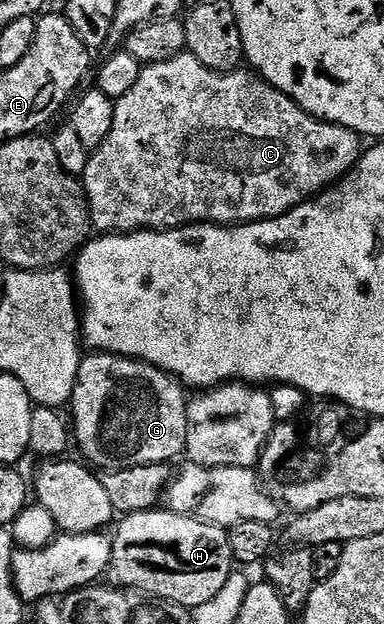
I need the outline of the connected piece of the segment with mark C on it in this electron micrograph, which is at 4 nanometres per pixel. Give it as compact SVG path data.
M183 52L167 58L165 62L143 65L142 74L134 87L123 98L117 99L110 134L102 145L91 153L86 163L84 185L90 200L90 220L98 232L137 232L140 230L165 230L188 226L199 222L215 224L241 224L260 222L263 218L278 218L334 185L339 178L350 173L360 158L359 135L337 122L327 122L314 117L293 102L284 92L280 92L261 74L250 68L239 68L229 72L210 70L194 54Z

